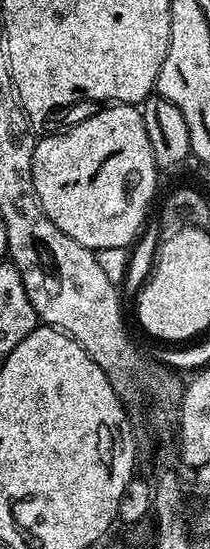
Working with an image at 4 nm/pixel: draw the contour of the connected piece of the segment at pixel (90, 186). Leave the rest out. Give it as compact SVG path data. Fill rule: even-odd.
M109 104L98 114L74 124L62 134L49 134L38 141L33 153L33 183L43 212L71 240L94 252L103 248L132 247L133 237L145 222L145 213L157 190L159 167L147 140L141 110L133 104Z

